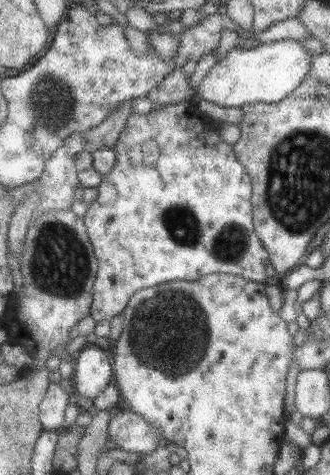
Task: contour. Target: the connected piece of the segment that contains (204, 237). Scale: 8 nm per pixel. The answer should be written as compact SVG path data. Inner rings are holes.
M194 100L185 101L179 104L163 106L162 109L152 110L149 114L141 115L134 113L128 119L128 126L122 134L122 138L115 146L118 152L118 163L109 173L104 175L101 186L98 186L98 199L88 207L88 213L84 220L88 224L90 237L97 256L102 262L98 272L98 282L95 287L94 307L92 316L94 320L112 322L117 316L121 316L127 310L131 299L143 289L158 287L159 285L180 281L196 281L207 275L233 274L243 276L253 282L273 283L279 279L277 269L271 260L270 250L266 247L262 238L258 235L256 220L254 215L254 180L247 170L247 167L239 160L235 150L235 145L227 142L221 134L221 123L213 119L207 113L201 112Z

